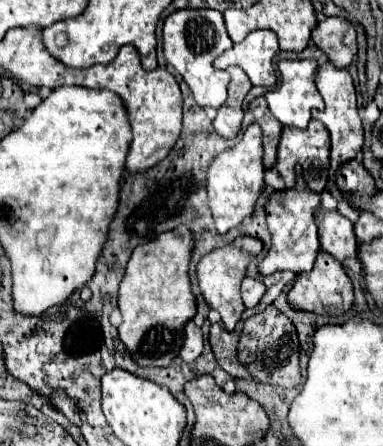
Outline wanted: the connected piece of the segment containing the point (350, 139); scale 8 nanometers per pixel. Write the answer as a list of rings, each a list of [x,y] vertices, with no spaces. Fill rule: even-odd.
[[[320,61],[320,69],[318,69],[318,77],[316,77],[316,85],[318,91],[326,103],[326,109],[322,113],[312,113],[312,117],[316,117],[318,121],[322,121],[326,125],[326,129],[330,131],[330,167],[329,178],[336,183],[336,170],[340,165],[356,159],[358,151],[364,147],[364,127],[362,121],[358,117],[358,105],[356,105],[356,91],[354,91],[354,83],[352,77],[346,69],[336,69],[330,61]]]

